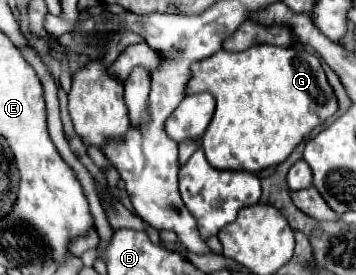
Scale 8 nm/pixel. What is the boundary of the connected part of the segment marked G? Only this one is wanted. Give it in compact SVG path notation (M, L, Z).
M261 44L245 52L219 50L217 54L193 64L193 82L189 82L189 94L197 92L211 92L217 100L217 112L203 134L205 156L217 170L245 170L257 174L265 168L277 166L287 160L305 138L309 138L313 128L321 126L339 110L335 92L327 82L319 58L303 48L299 50L297 46L279 48Z

